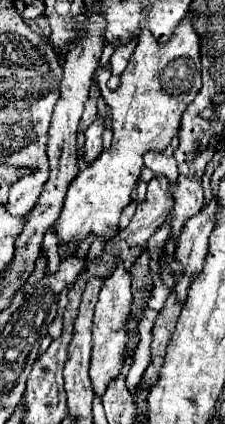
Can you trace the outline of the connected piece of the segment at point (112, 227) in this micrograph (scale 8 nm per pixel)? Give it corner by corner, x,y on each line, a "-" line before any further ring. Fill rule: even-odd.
185,16
165,44
157,44
149,30
143,30
135,52
129,58
129,66
121,74
117,90
111,91
106,86
110,75
110,70
102,67
94,72
105,102
113,108
113,142
109,150
103,150
101,156
95,158
91,166
85,166
69,184
61,216
55,222
59,242
73,242
77,238
85,240
91,232
111,240
117,234
121,210
131,202
129,194
143,168
141,158
149,150
165,150
177,134
181,114
201,88
199,36
191,18

